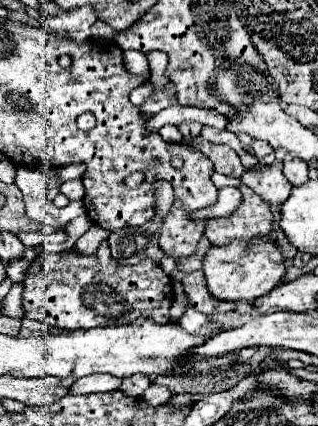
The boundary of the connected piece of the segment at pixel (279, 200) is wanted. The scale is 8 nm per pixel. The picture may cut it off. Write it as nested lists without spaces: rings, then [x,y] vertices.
[[[276,160],[274,164],[260,168],[258,172],[246,172],[242,182],[248,184],[268,206],[278,210],[290,196],[292,184],[282,174],[282,162]]]

